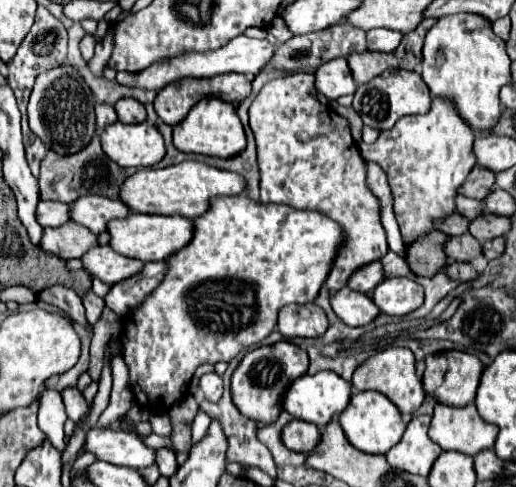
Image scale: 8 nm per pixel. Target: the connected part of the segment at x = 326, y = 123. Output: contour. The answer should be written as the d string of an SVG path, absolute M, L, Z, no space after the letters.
M297 72L267 82L249 108L249 126L257 140L257 156L261 170L261 202L287 204L297 210L313 210L335 220L343 230L343 242L333 260L325 286L335 292L347 284L353 270L373 260L379 260L387 252L387 234L381 224L379 198L367 186L367 164L359 154L357 144L351 138L349 120L337 116L331 108L323 106L317 98L315 76L311 72Z

